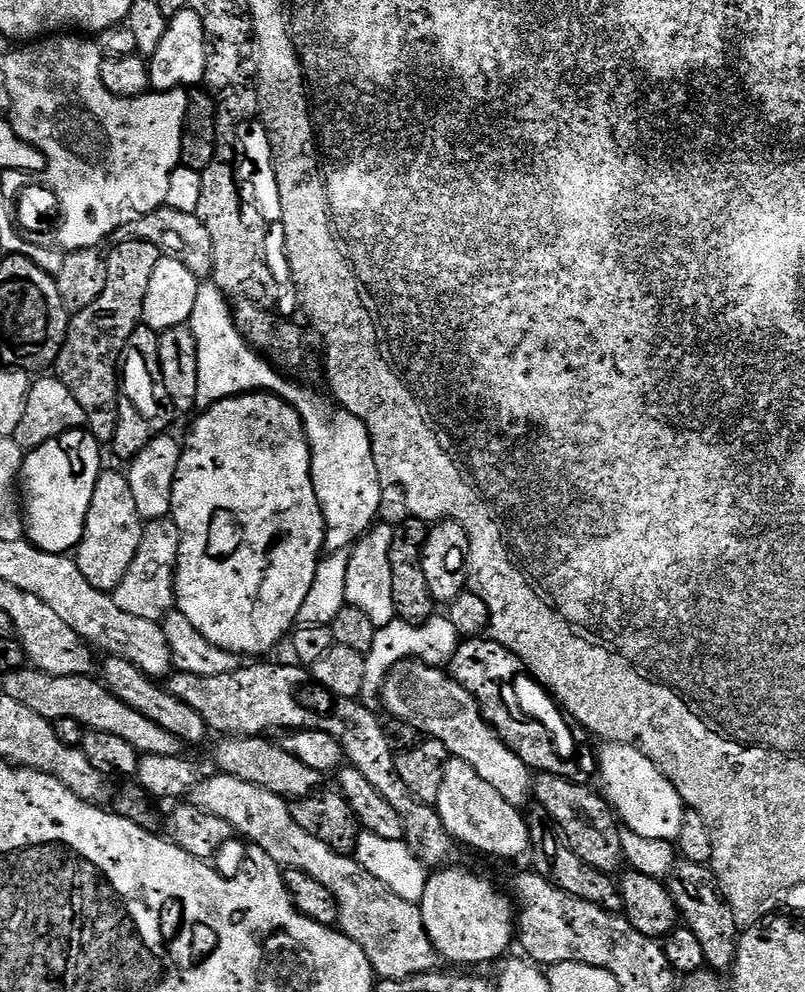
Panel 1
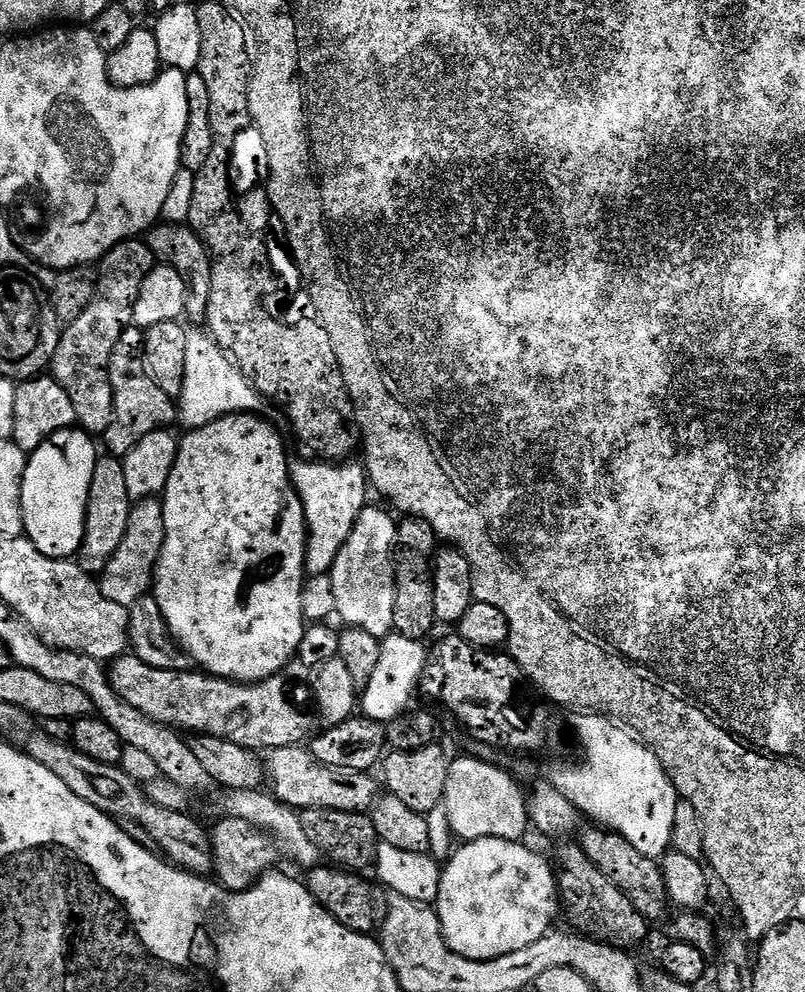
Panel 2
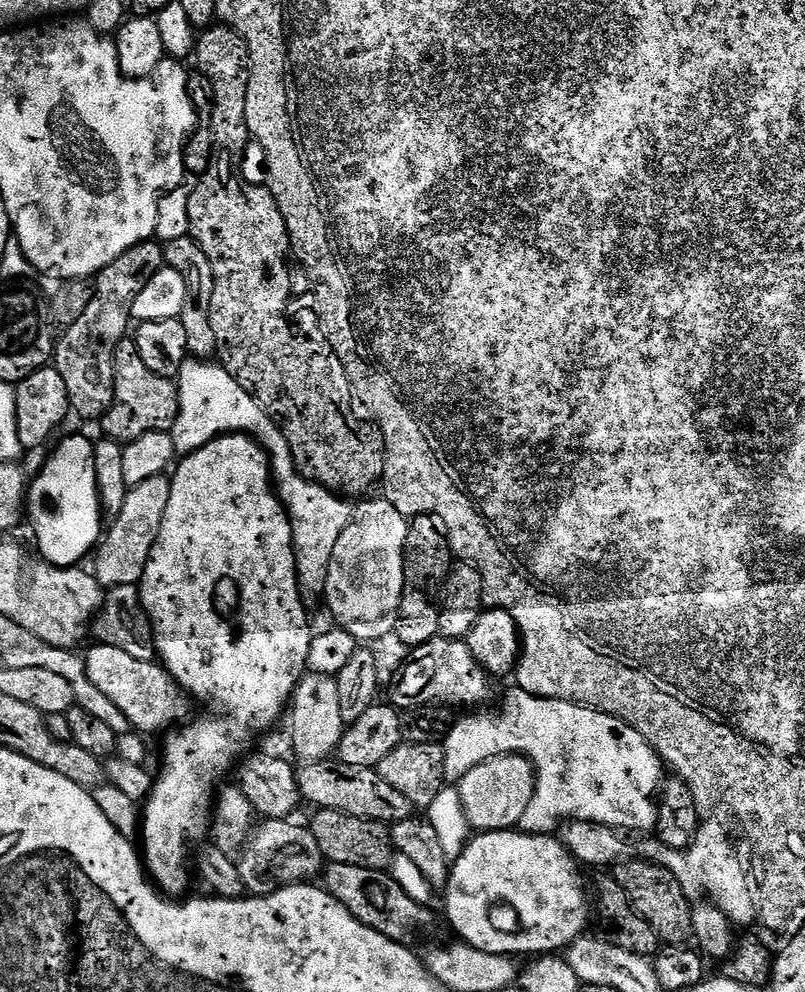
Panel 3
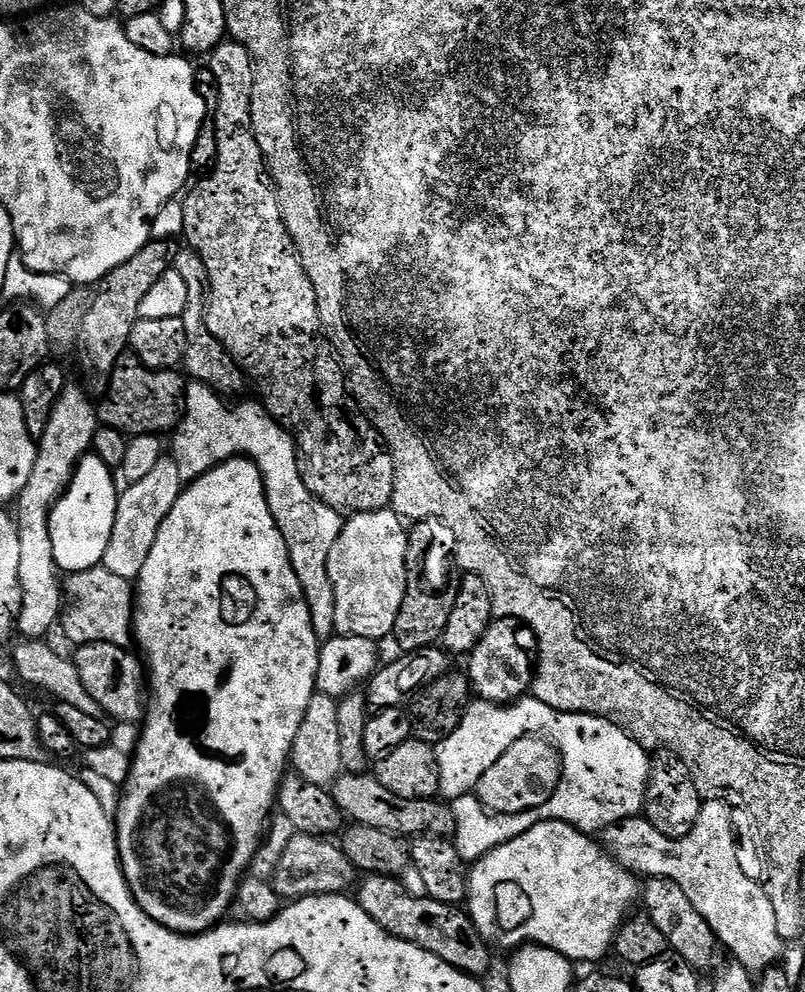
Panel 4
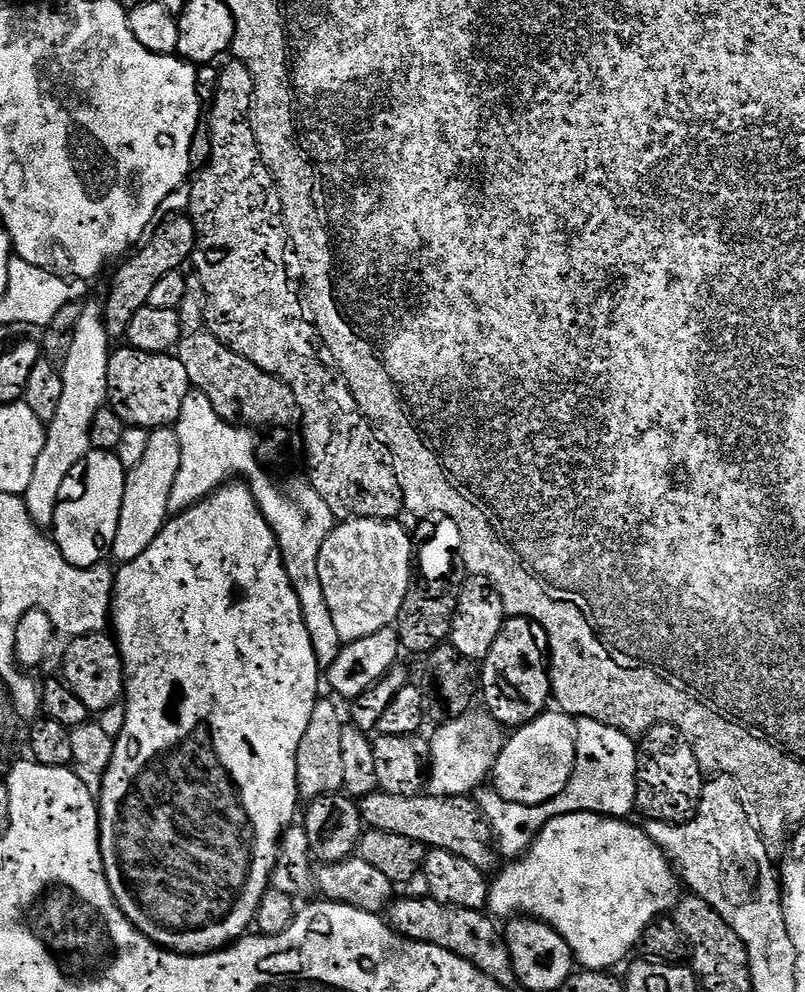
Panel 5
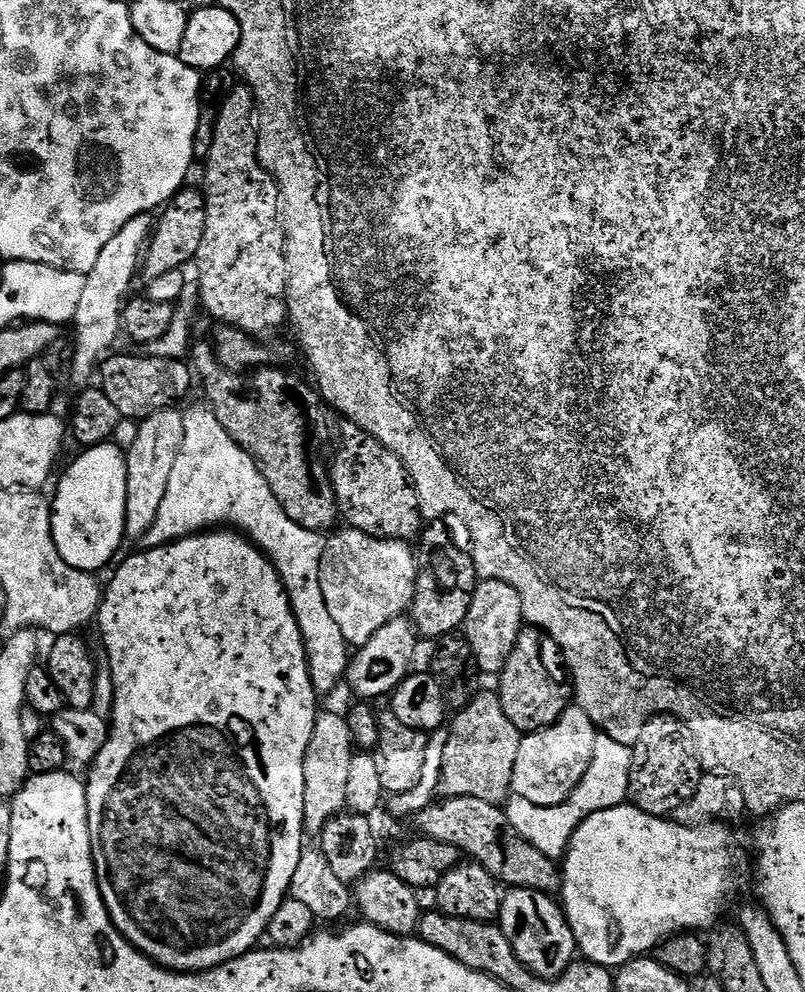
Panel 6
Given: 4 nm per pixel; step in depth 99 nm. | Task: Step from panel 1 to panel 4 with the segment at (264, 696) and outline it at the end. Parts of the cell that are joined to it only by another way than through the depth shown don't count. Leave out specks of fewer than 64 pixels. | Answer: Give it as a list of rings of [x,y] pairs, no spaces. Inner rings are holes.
[[[92,640],[87,643],[77,650],[76,656],[74,655],[74,663],[78,672],[78,678],[82,680],[82,686],[86,688],[90,698],[94,698],[94,702],[98,702],[98,706],[102,706],[105,717],[121,724],[140,724],[144,719],[146,711],[146,688],[142,683],[141,661],[135,655],[132,657],[133,653],[129,649],[119,648],[110,642]]]

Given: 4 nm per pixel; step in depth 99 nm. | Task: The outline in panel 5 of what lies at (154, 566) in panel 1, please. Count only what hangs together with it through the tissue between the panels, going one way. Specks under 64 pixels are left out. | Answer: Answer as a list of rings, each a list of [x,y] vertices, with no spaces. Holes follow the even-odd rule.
[[[175,427],[157,428],[149,431],[150,443],[138,466],[127,469],[122,494],[122,510],[118,518],[118,534],[114,534],[114,542],[110,553],[117,565],[128,564],[138,554],[146,551],[146,546],[158,538],[164,525],[170,519],[170,490],[174,490],[174,478],[178,478],[178,466],[182,466],[180,443]]]

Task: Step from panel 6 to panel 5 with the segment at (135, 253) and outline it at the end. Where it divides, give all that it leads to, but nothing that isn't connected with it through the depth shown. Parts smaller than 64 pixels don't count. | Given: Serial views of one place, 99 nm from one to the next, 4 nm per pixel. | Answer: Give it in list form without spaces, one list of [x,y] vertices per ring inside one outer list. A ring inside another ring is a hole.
[[[85,303],[82,318],[78,318],[74,330],[74,342],[70,342],[70,358],[60,368],[62,378],[62,399],[52,420],[47,421],[42,452],[38,462],[34,462],[34,474],[30,486],[23,494],[24,505],[30,518],[41,530],[51,529],[57,504],[61,503],[60,491],[72,471],[83,465],[92,443],[90,426],[94,414],[98,414],[108,404],[108,358],[110,337],[106,323],[106,312],[96,304]]]

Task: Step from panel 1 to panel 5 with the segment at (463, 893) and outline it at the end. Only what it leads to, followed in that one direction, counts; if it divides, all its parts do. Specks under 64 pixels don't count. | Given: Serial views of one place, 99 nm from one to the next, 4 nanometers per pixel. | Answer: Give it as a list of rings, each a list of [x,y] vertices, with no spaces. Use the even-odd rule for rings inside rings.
[[[578,812],[554,818],[537,833],[531,848],[524,855],[513,859],[508,864],[509,868],[501,867],[495,873],[488,889],[487,911],[496,918],[501,918],[500,916],[504,916],[503,918],[520,918],[525,916],[534,920],[541,920],[544,924],[549,924],[554,931],[562,934],[566,946],[570,946],[575,963],[581,969],[602,972],[615,969],[615,964],[622,963],[621,965],[623,965],[633,955],[631,952],[634,952],[634,949],[639,945],[645,930],[654,921],[659,920],[661,916],[671,913],[682,896],[681,877],[678,875],[672,861],[668,859],[668,855],[652,841],[651,835],[645,829],[643,832],[638,825],[628,823],[632,822],[615,816],[600,816],[596,812]]]

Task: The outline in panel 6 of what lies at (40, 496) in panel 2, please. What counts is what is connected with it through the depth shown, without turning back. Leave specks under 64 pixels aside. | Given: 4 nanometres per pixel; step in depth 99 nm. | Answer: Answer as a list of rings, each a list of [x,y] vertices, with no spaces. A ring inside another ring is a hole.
[[[115,443],[95,444],[93,448],[84,448],[81,456],[69,466],[64,472],[64,477],[60,480],[60,485],[56,488],[56,497],[51,497],[52,506],[52,533],[54,534],[54,546],[58,546],[58,554],[62,554],[62,558],[70,566],[74,566],[83,572],[93,574],[99,573],[99,568],[104,568],[112,559],[117,559],[116,551],[120,548],[120,543],[125,543],[124,523],[126,522],[126,490],[128,489],[128,461],[125,453],[117,448]]]

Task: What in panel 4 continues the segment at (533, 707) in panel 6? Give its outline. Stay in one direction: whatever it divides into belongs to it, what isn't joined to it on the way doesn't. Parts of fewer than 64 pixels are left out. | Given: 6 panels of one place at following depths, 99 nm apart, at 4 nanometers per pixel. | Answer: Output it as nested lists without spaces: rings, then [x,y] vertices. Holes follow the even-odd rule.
[[[501,616],[493,619],[486,630],[486,634],[478,642],[478,646],[467,657],[466,675],[472,682],[475,695],[492,704],[511,704],[521,699],[532,687],[534,657],[537,652],[536,636],[524,621],[515,620],[513,616]]]

